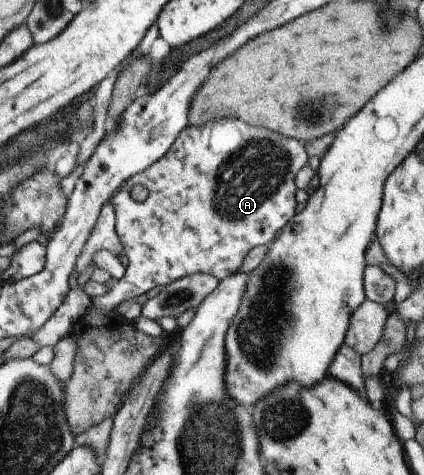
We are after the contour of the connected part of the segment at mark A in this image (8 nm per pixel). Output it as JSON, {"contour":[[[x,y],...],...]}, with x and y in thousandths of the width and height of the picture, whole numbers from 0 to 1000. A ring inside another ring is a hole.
{"contour":[[[517,251],[517,255],[498,255],[493,263],[479,263],[479,267],[436,267],[436,272],[429,272],[384,331],[375,331],[351,352],[304,373],[300,381],[292,381],[283,389],[283,396],[262,413],[262,419],[257,419],[257,427],[267,434],[271,451],[269,484],[290,522],[290,533],[300,541],[302,558],[290,583],[283,583],[276,596],[255,608],[252,617],[212,629],[219,651],[233,655],[233,659],[243,659],[243,663],[267,661],[285,634],[337,621],[337,617],[347,617],[351,608],[361,608],[368,602],[389,604],[408,596],[408,592],[436,583],[436,579],[450,579],[450,575],[488,575],[488,579],[502,579],[502,583],[521,589],[531,587],[535,579],[561,571],[568,554],[578,545],[578,537],[597,528],[597,520],[632,516],[644,505],[644,499],[653,497],[653,486],[660,486],[670,469],[677,469],[691,457],[698,432],[693,417],[698,396],[691,385],[691,375],[703,356],[710,356],[715,347],[724,345],[724,333],[719,314],[715,314],[715,301],[700,301],[696,293],[663,288],[663,284],[639,280],[639,276],[630,276],[620,267],[611,272],[611,267],[597,267],[597,263],[578,263],[564,251]],[[316,389],[333,389],[333,394],[347,398],[342,421],[323,425],[309,419],[304,402]]]}

